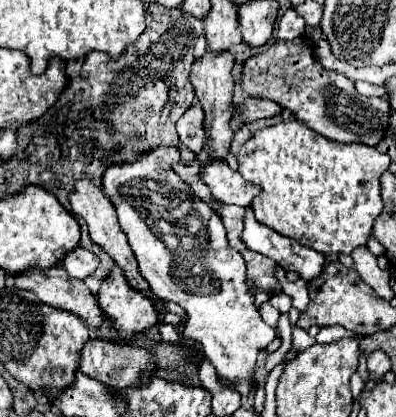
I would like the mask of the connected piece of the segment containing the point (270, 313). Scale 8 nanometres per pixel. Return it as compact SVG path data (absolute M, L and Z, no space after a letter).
M263 303L261 309L259 309L259 313L261 313L261 317L263 317L263 321L265 321L267 325L277 327L277 321L279 321L279 315L281 315L281 313L279 313L275 307L271 307L269 303Z

